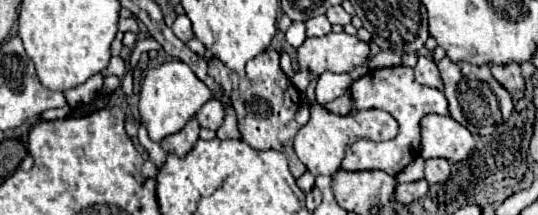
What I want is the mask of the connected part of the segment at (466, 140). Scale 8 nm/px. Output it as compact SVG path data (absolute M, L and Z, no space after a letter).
M427 115L421 121L421 155L425 159L443 157L453 163L463 161L475 149L475 139L467 127L449 115Z

